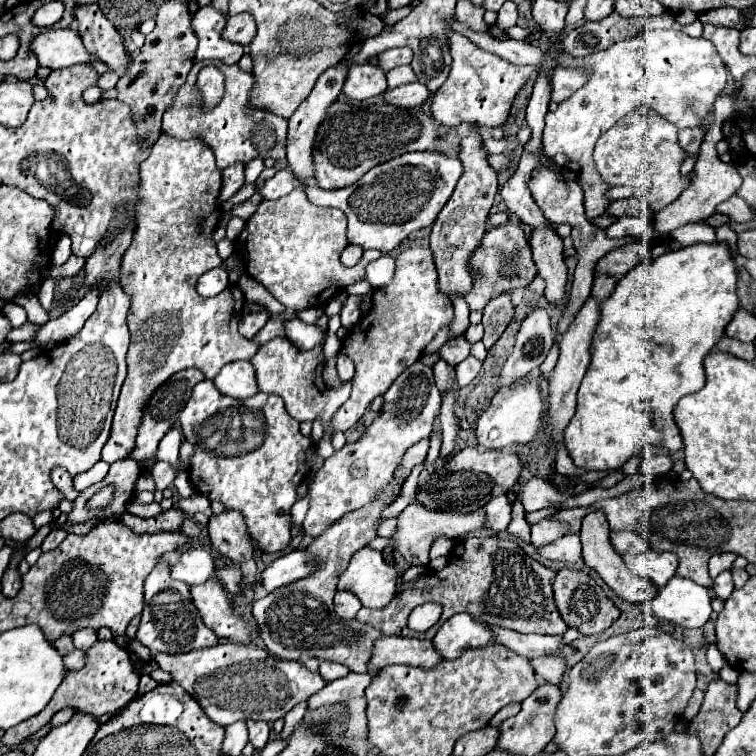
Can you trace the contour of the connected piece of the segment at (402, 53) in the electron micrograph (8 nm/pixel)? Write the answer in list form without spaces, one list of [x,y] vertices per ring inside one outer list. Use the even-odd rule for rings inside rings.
[[[391,48],[379,54],[377,58],[379,67],[387,73],[401,64],[411,64],[413,52],[411,52],[411,48]]]

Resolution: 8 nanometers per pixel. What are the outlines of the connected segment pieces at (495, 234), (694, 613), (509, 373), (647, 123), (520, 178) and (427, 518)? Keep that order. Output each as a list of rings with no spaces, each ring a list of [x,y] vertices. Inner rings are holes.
[[[515,222],[495,226],[483,236],[481,248],[471,256],[471,268],[473,268],[473,288],[465,296],[471,310],[483,310],[489,298],[497,296],[497,292],[501,294],[519,286],[529,286],[529,282],[537,276],[537,268],[531,258],[531,246],[523,234],[523,228]]]
[[[673,576],[667,586],[657,590],[651,608],[657,618],[681,628],[701,628],[711,616],[711,598],[705,586]]]
[[[539,306],[533,312],[529,312],[529,316],[523,320],[513,352],[501,370],[501,378],[505,378],[501,382],[511,384],[527,376],[529,372],[537,370],[541,362],[547,358],[551,346],[553,346],[551,320],[547,310]]]
[[[637,108],[611,126],[597,140],[593,158],[605,184],[635,188],[633,198],[647,200],[647,210],[651,214],[677,200],[677,196],[693,182],[693,172],[687,176],[681,174],[687,156],[681,144],[677,144],[677,128],[657,116],[651,108]]]
[[[525,154],[525,164],[519,164],[515,174],[501,186],[501,198],[507,204],[507,208],[531,228],[547,228],[551,224],[549,220],[545,220],[543,212],[537,208],[527,186],[535,166],[537,166],[537,158],[533,154]]]
[[[413,502],[399,514],[399,526],[397,526],[393,540],[395,540],[395,548],[405,556],[405,560],[415,566],[415,564],[427,564],[429,548],[431,548],[433,540],[437,540],[439,536],[447,536],[447,538],[455,540],[473,530],[481,530],[483,526],[485,526],[483,508],[477,512],[469,512],[469,514],[457,514],[457,512],[449,512],[449,510],[431,510],[419,502]]]

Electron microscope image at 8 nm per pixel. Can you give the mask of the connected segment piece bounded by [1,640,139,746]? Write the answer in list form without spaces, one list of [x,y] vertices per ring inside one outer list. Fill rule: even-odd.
[[[97,640],[87,652],[87,660],[85,666],[81,670],[69,670],[65,680],[61,682],[61,686],[57,688],[53,700],[33,718],[23,720],[21,724],[17,724],[17,728],[9,728],[5,732],[5,736],[1,738],[3,744],[13,746],[19,744],[21,740],[25,740],[27,736],[35,734],[39,728],[43,728],[51,716],[63,708],[73,708],[73,710],[81,710],[93,716],[103,716],[103,714],[115,714],[121,708],[125,708],[131,700],[135,700],[137,696],[137,688],[139,688],[139,674],[133,670],[131,660],[129,660],[129,652],[119,648],[113,640]]]

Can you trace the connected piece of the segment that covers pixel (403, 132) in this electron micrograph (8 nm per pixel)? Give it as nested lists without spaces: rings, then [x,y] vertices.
[[[335,102],[329,112],[325,122],[321,124],[317,138],[315,138],[315,150],[313,150],[313,158],[315,158],[315,178],[319,188],[325,190],[337,190],[337,188],[347,188],[351,184],[355,184],[355,180],[359,180],[363,174],[367,174],[373,166],[383,164],[385,160],[391,160],[395,156],[401,156],[405,152],[413,152],[413,150],[437,150],[437,142],[443,138],[437,122],[433,120],[433,116],[429,112],[425,112],[423,108],[397,108],[393,104],[381,104],[381,106],[359,106],[359,104],[351,104],[351,102]]]

